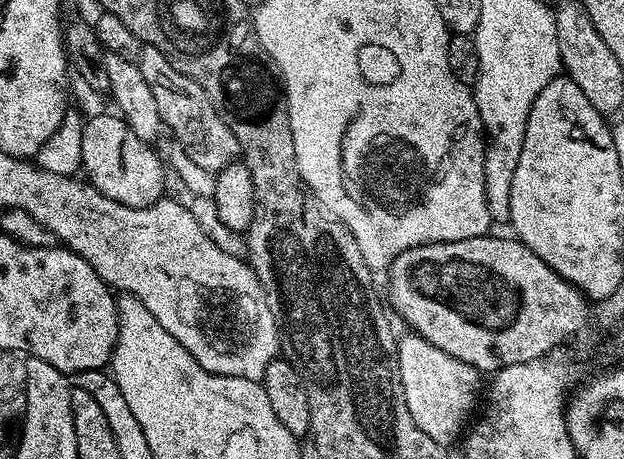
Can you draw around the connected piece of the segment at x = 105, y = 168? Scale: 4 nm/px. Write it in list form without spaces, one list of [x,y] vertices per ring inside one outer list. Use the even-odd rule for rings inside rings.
[[[112,113],[85,118],[81,170],[89,185],[107,196],[107,200],[115,200],[127,208],[147,208],[166,197],[166,163],[163,158],[161,163],[160,156],[153,151],[150,143],[139,140],[139,136],[131,132],[124,118]]]

